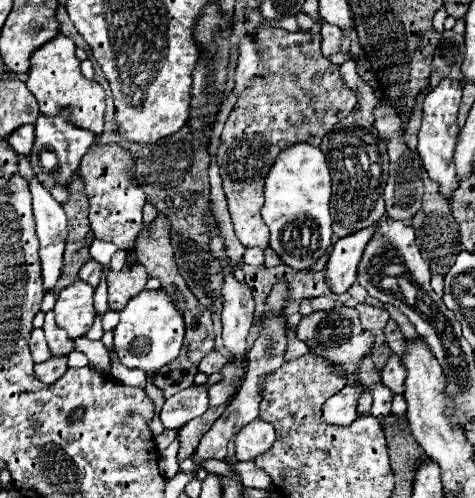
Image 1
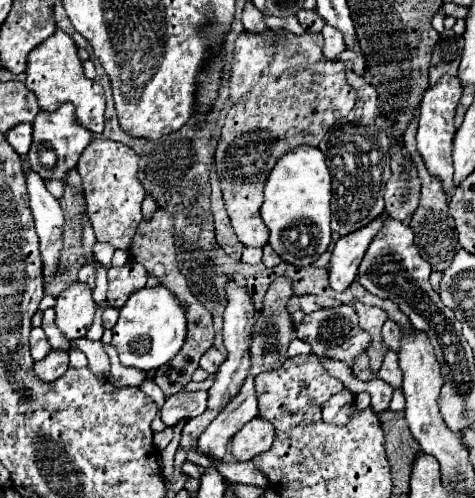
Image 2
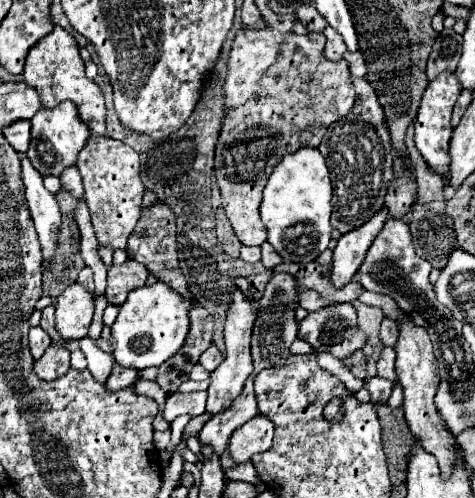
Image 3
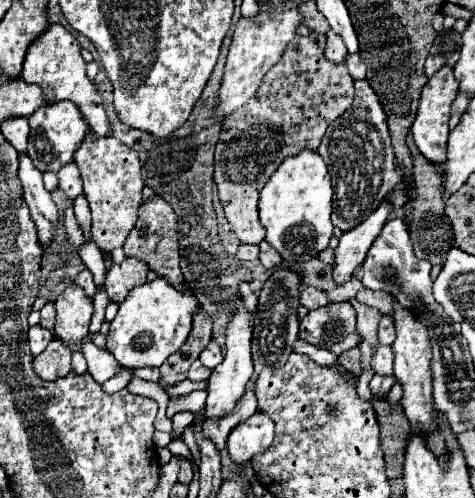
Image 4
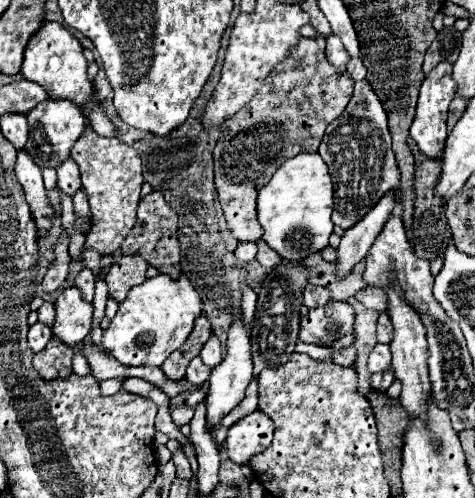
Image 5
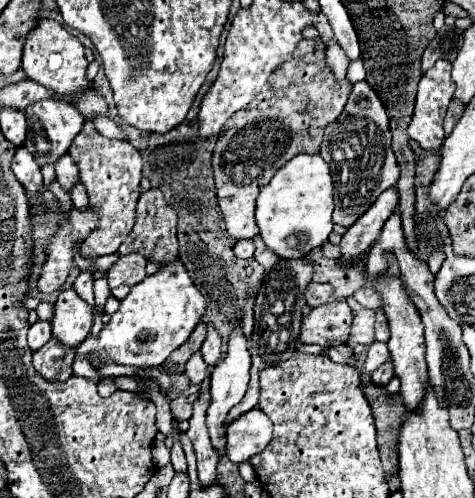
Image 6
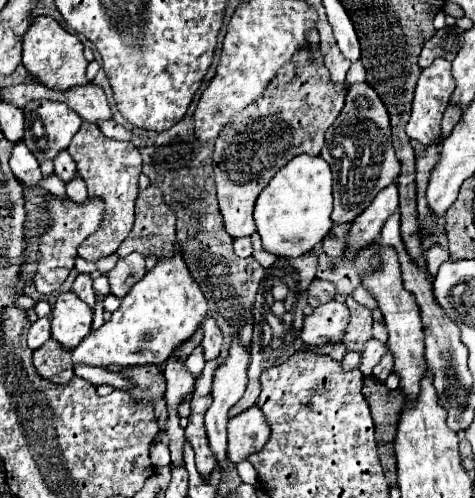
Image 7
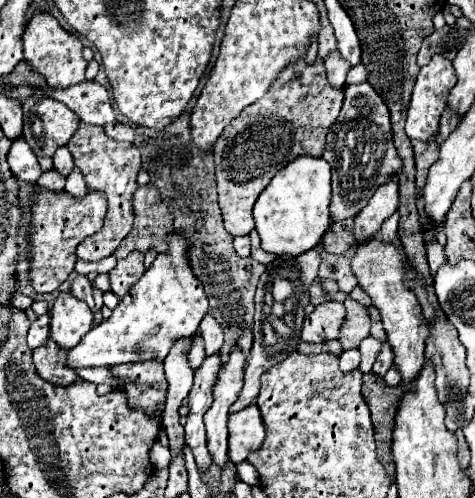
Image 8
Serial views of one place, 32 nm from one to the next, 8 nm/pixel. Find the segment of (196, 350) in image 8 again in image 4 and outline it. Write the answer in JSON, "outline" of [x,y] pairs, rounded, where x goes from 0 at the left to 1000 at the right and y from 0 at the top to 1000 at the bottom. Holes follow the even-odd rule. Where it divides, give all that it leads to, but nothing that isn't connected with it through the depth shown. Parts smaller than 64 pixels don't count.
{"outline":[[[413,723],[413,727],[404,727],[404,739],[396,743],[396,759],[400,759],[404,767],[429,767],[429,763],[438,763],[442,747],[446,747],[446,743],[429,739],[429,731],[421,731],[421,723]]]}

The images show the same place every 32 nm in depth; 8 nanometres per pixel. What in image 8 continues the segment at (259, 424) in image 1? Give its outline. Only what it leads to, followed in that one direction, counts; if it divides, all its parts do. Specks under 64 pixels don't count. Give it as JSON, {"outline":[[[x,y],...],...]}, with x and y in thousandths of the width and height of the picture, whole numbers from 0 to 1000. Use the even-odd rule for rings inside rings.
{"outline":[[[526,811],[522,819],[484,831],[480,867],[484,867],[480,880],[484,928],[505,932],[531,904],[547,900],[556,884],[556,851],[543,815]]]}

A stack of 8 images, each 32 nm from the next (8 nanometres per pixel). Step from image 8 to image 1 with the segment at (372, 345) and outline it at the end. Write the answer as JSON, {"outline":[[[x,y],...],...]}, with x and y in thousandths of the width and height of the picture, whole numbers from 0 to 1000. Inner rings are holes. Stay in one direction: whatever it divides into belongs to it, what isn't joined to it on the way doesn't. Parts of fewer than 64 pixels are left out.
{"outline":[[[834,711],[817,715],[808,743],[800,743],[800,759],[829,791],[851,787],[851,735],[842,727],[842,715]]]}

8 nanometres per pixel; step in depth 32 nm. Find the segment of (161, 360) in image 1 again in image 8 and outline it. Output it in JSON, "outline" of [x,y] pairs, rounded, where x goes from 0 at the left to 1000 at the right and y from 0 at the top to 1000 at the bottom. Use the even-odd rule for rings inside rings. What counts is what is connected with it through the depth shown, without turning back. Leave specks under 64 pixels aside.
{"outline":[[[379,466],[354,470],[354,506],[333,510],[282,578],[236,622],[236,635],[198,655],[177,683],[143,711],[143,739],[211,739],[257,727],[345,723],[358,695],[387,675],[408,675],[421,643],[438,627],[429,574],[396,534],[396,482]]]}

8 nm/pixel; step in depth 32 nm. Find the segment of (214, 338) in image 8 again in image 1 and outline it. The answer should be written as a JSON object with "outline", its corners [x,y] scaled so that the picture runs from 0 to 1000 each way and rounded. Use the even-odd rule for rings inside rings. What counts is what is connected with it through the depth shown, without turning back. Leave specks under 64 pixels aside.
{"outline":[[[446,703],[438,707],[438,715],[429,715],[429,723],[421,727],[417,743],[421,747],[434,747],[434,751],[451,751],[451,747],[463,747],[463,739],[480,727],[476,715],[467,715],[459,703]]]}

